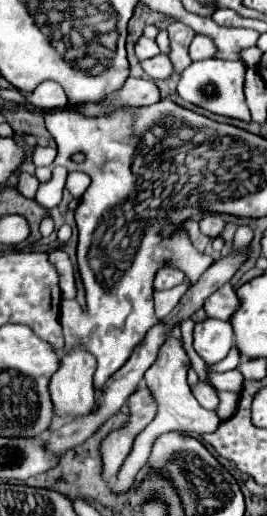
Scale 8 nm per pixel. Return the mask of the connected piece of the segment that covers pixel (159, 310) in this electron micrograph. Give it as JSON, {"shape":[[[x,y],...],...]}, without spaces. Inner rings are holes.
{"shape":[[[183,282],[183,284],[179,284],[179,286],[171,288],[171,290],[153,292],[153,298],[155,298],[155,316],[157,316],[159,320],[165,318],[165,316],[171,312],[171,308],[177,306],[177,302],[179,302],[179,298],[185,294],[185,290],[187,290],[187,284]]]}

